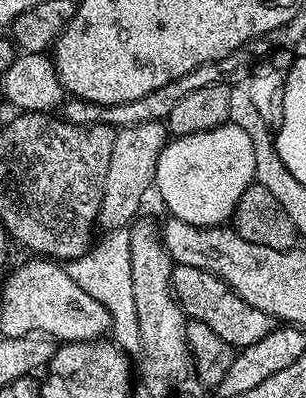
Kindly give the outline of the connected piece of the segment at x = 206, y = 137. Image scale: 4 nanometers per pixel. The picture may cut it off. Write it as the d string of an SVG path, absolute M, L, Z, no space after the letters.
M216 126L198 134L183 134L166 142L159 156L155 190L161 193L168 213L192 226L210 228L228 223L239 196L257 177L255 144L243 128Z

